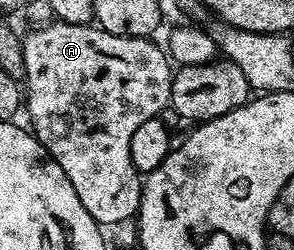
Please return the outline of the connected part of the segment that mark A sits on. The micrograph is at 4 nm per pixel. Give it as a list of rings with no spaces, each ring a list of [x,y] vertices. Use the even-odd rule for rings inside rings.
[[[51,22],[30,30],[27,36],[23,35],[21,37],[22,49],[24,50],[24,70],[26,71],[26,79],[24,81],[24,112],[30,115],[29,127],[32,129],[33,134],[37,140],[44,146],[44,150],[51,156],[56,163],[60,166],[60,170],[64,170],[64,174],[68,174],[68,182],[72,182],[72,190],[76,190],[76,198],[80,198],[80,203],[84,205],[84,210],[88,210],[88,214],[92,214],[94,221],[99,224],[99,226],[115,226],[117,224],[125,224],[127,221],[133,221],[138,215],[138,207],[142,201],[142,186],[144,183],[143,177],[136,170],[136,166],[132,166],[132,134],[136,129],[143,124],[143,122],[148,122],[155,118],[161,117],[163,115],[162,111],[167,111],[170,102],[170,81],[172,79],[172,61],[169,55],[160,47],[157,48],[153,43],[153,39],[147,38],[145,36],[121,36],[120,34],[108,34],[103,28],[95,26],[93,23],[88,24],[63,24],[61,22]]]

